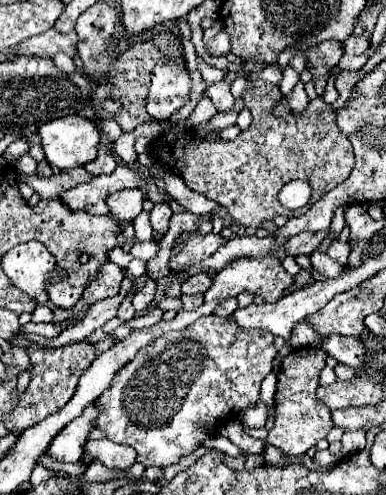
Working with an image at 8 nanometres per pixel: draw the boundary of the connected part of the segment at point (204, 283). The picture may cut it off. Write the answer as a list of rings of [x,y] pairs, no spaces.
[[[198,274],[182,284],[182,294],[204,294],[212,286],[212,278],[208,274]]]

